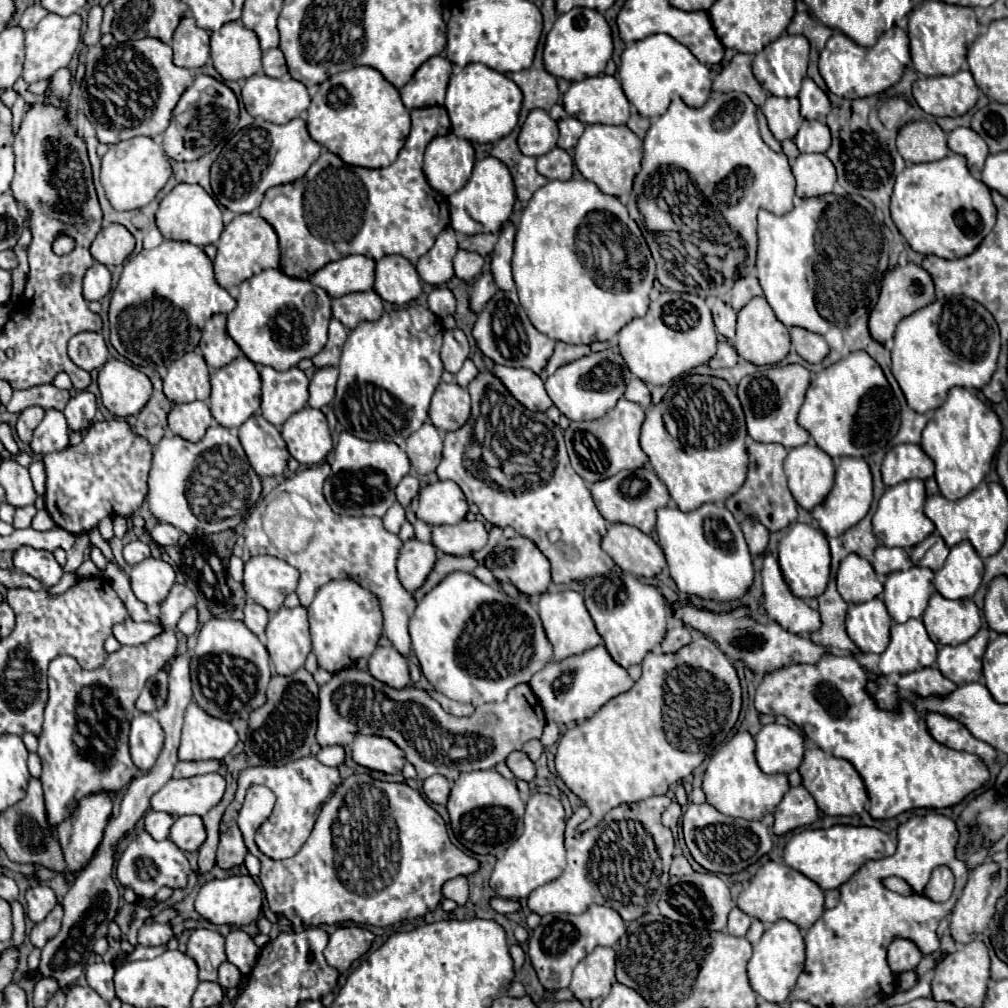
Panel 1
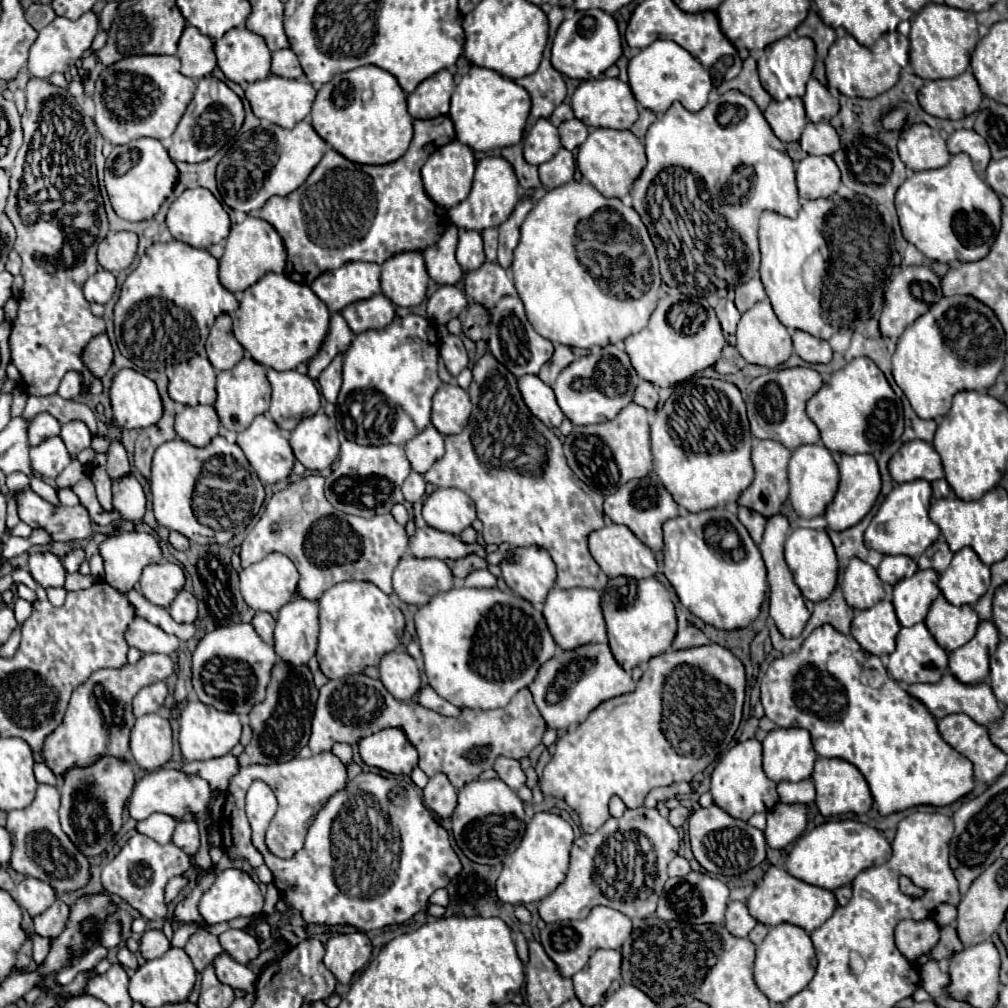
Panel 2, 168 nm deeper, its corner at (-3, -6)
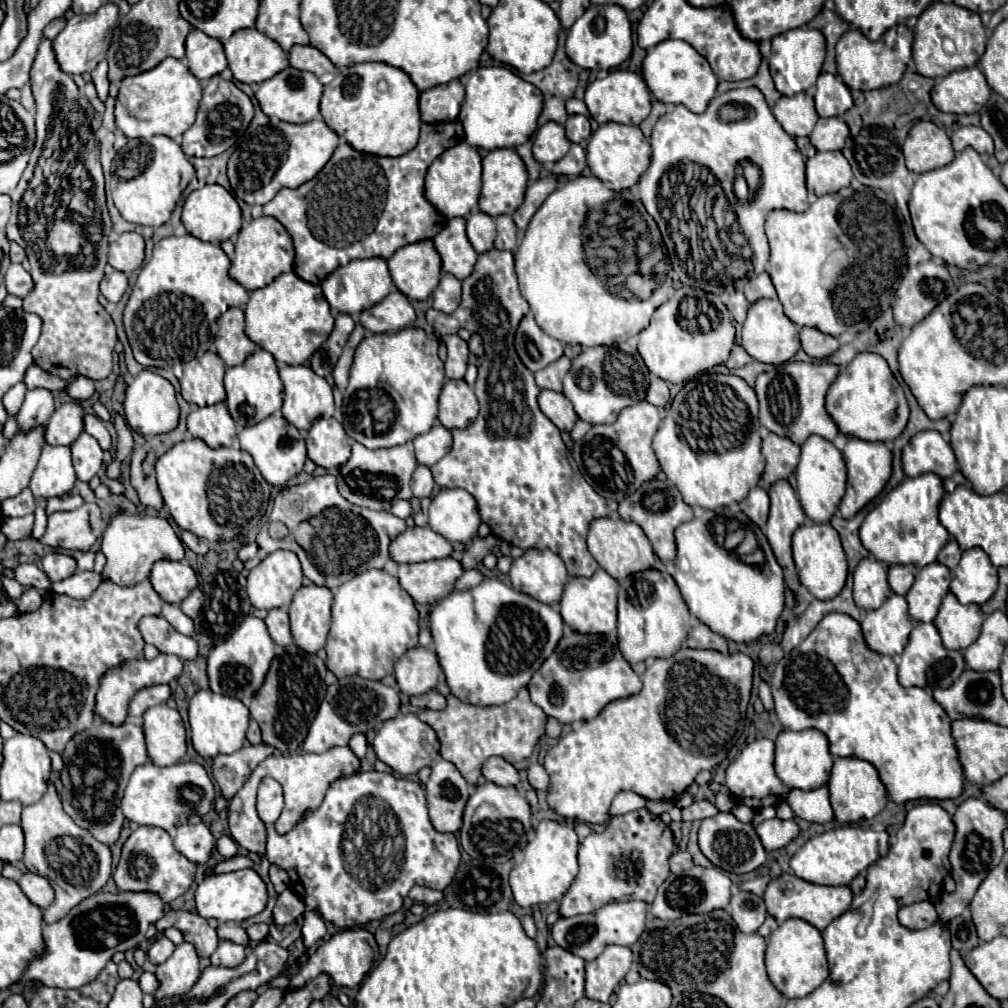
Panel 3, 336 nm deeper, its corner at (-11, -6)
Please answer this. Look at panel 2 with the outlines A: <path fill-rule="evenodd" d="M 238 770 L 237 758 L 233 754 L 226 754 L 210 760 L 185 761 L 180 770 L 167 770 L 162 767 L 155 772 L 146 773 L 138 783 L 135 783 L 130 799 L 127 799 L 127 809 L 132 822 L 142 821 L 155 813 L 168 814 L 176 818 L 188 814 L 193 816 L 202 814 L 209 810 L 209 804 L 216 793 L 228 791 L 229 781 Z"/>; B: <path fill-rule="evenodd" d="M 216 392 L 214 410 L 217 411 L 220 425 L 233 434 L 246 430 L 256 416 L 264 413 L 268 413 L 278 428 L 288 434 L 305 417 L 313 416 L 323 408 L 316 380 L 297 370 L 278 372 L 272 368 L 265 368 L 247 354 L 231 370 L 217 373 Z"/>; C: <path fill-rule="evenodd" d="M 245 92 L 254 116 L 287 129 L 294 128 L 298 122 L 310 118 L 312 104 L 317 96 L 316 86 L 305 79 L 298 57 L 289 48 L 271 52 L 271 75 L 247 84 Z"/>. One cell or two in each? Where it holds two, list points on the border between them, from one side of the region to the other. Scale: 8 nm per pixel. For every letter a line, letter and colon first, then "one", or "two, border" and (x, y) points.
A: two, border (180, 771), (198, 775), (216, 792)
B: two, border (265, 368), (265, 378), (270, 386), (267, 412)
C: two, border (271, 75), (288, 78), (304, 79)

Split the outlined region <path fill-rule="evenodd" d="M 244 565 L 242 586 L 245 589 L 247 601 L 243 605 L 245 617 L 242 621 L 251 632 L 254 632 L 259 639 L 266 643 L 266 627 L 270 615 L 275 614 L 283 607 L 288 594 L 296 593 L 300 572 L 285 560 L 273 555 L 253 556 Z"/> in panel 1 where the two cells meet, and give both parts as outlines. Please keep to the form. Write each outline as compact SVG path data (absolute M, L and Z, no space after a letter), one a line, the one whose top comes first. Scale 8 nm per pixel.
M273 555L253 556L243 570L243 588L247 600L263 606L269 615L283 607L285 597L296 593L300 572Z
M247 600L243 605L243 610L245 617L242 621L245 626L266 643L266 627L270 619L269 612L263 606L259 606L259 604L250 600Z

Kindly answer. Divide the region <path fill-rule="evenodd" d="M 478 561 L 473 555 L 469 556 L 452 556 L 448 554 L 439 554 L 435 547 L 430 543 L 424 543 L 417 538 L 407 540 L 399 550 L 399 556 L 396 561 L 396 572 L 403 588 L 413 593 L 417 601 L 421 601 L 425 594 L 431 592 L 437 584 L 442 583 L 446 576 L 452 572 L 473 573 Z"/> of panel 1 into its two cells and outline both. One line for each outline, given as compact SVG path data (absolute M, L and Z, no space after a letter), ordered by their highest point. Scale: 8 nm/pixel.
M417 538L407 540L396 561L396 572L403 588L411 593L422 588L438 557L439 552L432 544L420 542Z
M444 553L439 554L437 563L435 563L432 572L429 573L425 584L413 593L413 597L415 597L417 601L421 601L425 594L431 592L437 584L442 583L442 581L446 579L446 576L450 576L452 572L473 573L473 570L475 570L478 564L478 561L473 555L459 557Z

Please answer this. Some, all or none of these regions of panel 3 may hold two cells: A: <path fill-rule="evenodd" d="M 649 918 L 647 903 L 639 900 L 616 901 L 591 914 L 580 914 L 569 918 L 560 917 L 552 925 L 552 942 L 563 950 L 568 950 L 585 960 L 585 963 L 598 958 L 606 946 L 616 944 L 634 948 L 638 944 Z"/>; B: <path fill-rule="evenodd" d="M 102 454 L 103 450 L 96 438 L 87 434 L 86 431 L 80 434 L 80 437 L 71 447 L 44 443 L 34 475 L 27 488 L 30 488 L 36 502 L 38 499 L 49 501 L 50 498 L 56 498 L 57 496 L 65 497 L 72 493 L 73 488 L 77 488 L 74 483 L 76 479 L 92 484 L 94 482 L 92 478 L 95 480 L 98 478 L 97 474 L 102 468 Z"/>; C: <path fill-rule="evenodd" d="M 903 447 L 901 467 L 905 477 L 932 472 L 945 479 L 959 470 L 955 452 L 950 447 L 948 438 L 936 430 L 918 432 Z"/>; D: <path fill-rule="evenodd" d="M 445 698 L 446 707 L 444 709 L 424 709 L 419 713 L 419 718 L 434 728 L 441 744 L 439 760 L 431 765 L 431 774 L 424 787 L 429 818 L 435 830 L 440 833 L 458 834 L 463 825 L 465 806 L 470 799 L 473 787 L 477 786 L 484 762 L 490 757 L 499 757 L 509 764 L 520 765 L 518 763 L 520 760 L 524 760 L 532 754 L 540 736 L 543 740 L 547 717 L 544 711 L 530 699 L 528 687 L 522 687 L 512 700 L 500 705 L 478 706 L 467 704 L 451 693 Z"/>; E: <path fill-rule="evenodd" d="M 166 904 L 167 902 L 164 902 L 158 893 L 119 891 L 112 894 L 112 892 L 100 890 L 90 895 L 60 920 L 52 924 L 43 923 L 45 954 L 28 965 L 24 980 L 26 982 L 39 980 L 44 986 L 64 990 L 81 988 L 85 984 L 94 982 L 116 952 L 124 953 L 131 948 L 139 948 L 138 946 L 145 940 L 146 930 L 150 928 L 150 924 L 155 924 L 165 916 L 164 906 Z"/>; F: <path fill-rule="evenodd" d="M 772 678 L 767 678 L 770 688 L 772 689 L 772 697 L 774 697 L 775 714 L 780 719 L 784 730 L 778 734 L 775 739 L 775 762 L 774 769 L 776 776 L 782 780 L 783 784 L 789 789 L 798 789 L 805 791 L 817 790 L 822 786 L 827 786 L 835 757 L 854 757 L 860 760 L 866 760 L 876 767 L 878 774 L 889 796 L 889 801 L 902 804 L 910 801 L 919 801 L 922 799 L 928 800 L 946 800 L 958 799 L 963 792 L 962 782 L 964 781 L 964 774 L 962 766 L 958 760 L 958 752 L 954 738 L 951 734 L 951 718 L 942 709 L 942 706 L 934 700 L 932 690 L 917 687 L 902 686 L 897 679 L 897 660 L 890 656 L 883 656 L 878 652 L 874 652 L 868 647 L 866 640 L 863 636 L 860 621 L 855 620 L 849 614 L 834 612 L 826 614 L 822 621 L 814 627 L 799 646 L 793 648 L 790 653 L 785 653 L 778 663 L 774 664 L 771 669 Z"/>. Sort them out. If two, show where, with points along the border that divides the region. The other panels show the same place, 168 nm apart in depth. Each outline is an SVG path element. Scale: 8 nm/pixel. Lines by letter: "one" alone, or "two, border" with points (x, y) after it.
A: one
B: two, border (71, 447), (72, 465), (77, 478)
C: one
D: two, border (440, 757), (449, 761), (465, 781), (473, 786)
E: one
F: two, border (784, 729), (819, 729), (826, 737), (829, 751), (834, 757)

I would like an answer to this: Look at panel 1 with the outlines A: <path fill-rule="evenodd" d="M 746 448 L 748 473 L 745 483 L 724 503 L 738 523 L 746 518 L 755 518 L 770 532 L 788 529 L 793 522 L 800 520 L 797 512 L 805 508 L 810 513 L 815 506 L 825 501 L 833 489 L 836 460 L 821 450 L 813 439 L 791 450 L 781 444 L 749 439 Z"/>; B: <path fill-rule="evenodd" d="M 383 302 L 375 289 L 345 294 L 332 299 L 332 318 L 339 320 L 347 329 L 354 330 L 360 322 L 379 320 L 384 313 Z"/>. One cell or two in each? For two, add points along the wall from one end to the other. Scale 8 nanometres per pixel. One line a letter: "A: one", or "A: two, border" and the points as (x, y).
A: two, border (788, 450), (783, 461), (783, 473), (786, 477), (788, 489), (799, 510)
B: one

